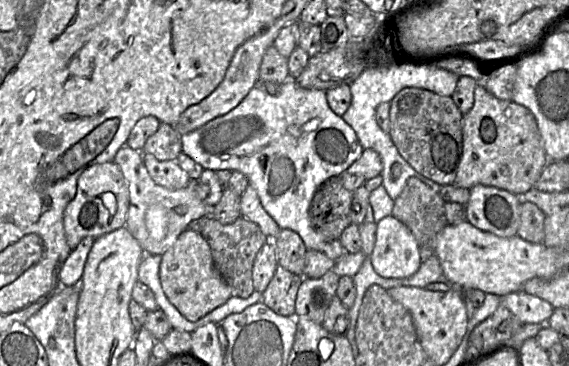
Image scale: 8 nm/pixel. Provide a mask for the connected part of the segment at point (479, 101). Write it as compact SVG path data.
M478 83L474 92L474 104L462 120L463 154L453 185L471 189L476 185L492 186L504 189L517 196L532 189L543 169L550 162L531 110L513 100L501 100L492 95L482 83Z

